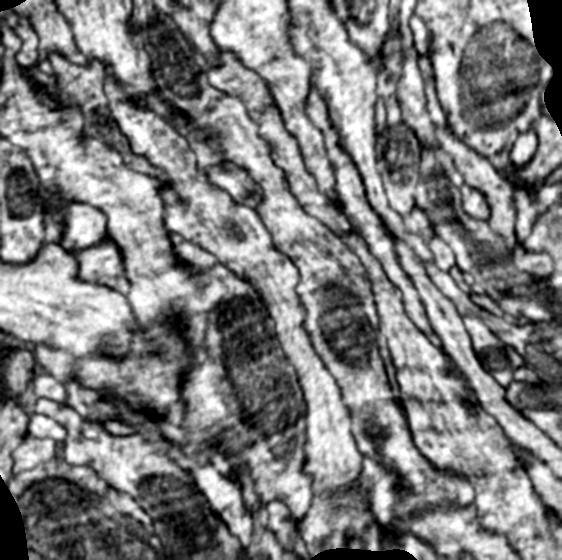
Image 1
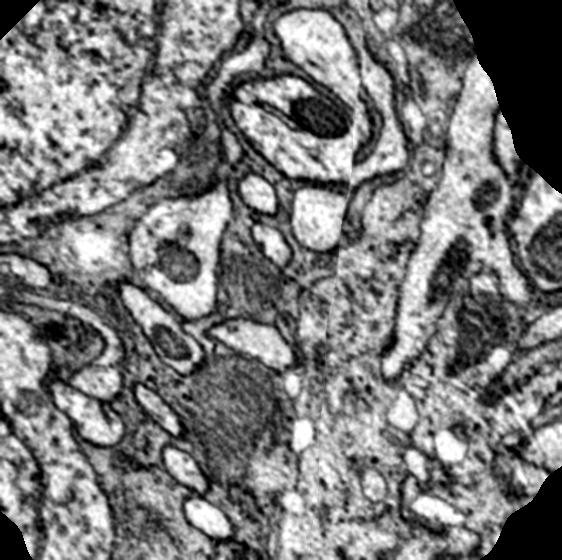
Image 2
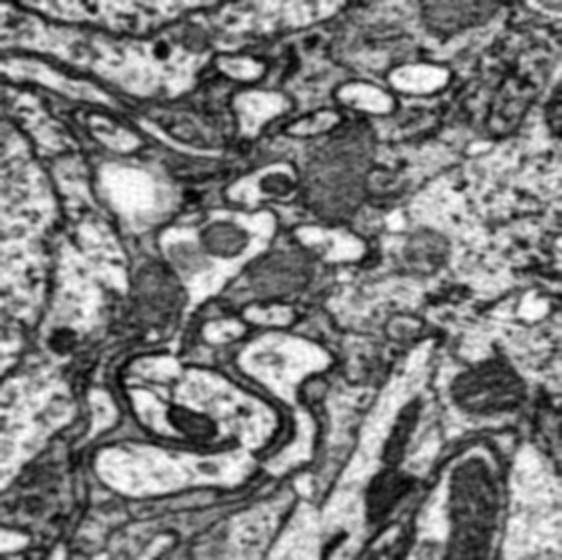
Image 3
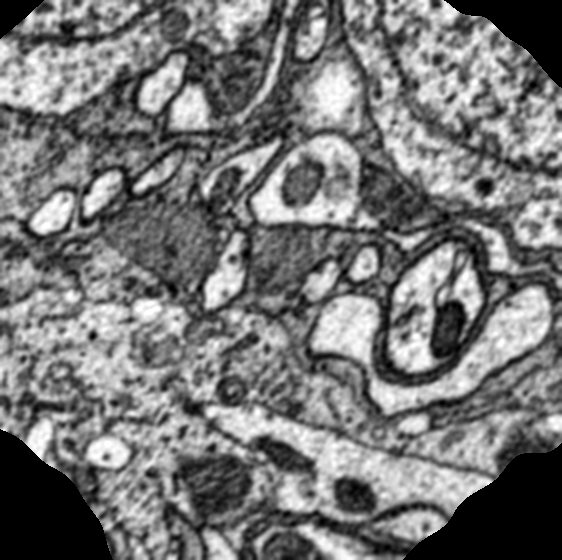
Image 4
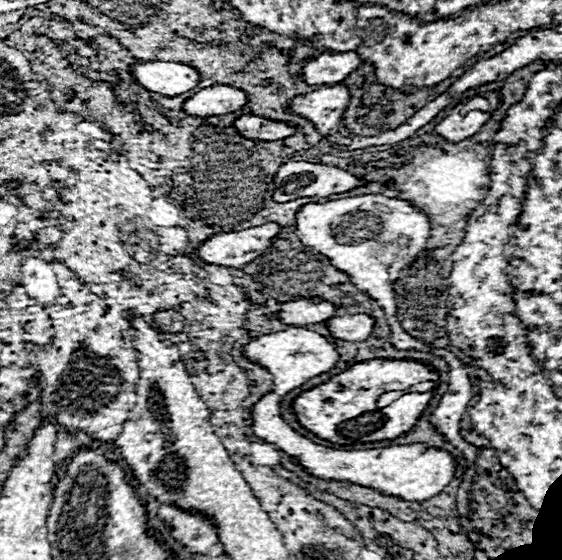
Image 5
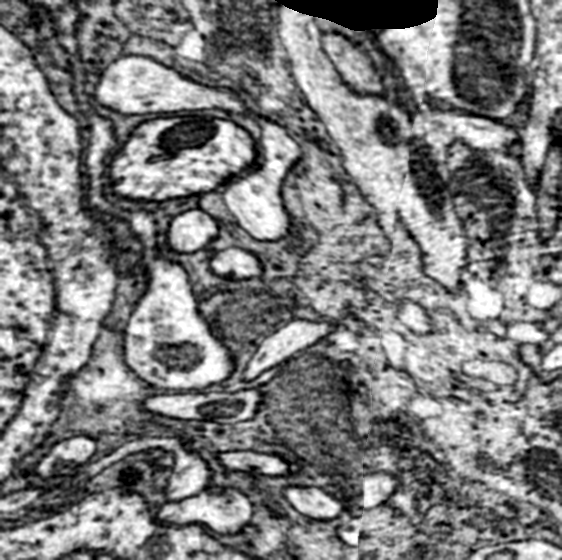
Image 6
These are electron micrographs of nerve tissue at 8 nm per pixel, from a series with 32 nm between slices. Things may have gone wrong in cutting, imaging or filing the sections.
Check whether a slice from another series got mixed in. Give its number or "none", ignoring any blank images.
1

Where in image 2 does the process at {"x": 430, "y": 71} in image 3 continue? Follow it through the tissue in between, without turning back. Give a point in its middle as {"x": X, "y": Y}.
{"x": 206, "y": 517}

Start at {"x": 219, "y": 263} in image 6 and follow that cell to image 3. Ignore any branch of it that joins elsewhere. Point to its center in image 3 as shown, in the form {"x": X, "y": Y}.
{"x": 272, "y": 314}

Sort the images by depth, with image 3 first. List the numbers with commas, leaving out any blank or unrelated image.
3, 5, 4, 2, 6

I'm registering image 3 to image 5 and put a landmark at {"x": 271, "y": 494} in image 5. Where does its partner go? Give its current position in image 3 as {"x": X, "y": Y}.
{"x": 273, "y": 511}

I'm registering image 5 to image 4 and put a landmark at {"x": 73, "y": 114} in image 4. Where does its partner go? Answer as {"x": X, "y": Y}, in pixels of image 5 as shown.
{"x": 256, "y": 25}

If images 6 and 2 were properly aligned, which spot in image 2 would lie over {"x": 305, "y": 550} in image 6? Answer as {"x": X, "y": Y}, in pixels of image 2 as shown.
{"x": 143, "y": 492}

